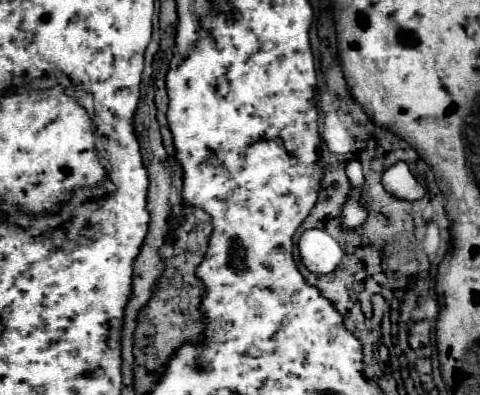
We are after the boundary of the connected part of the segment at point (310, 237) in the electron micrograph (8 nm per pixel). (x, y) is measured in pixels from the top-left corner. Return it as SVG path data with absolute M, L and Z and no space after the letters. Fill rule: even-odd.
M320 229L304 231L298 241L298 251L304 267L318 275L332 273L342 259L340 245L326 231Z

